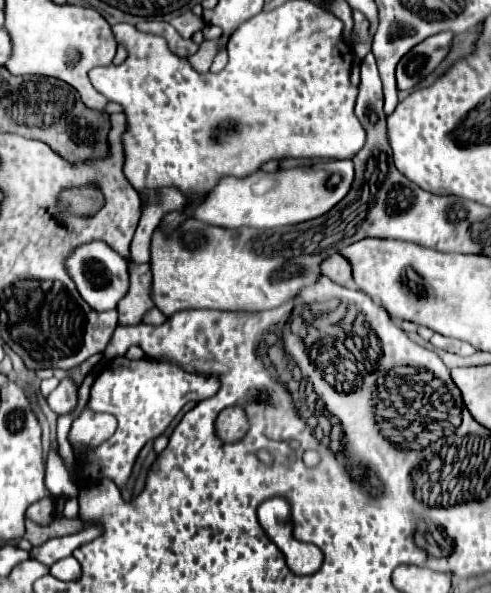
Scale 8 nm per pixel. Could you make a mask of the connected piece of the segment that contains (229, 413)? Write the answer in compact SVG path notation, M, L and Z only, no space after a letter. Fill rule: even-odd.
M239 407L223 409L217 417L215 429L217 429L219 439L223 439L225 443L239 441L247 433L247 417L243 415L243 409Z

